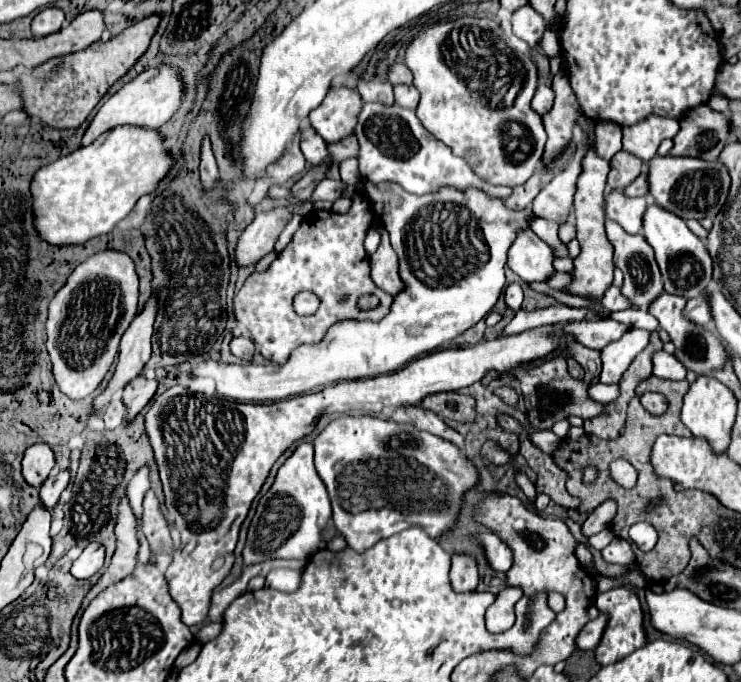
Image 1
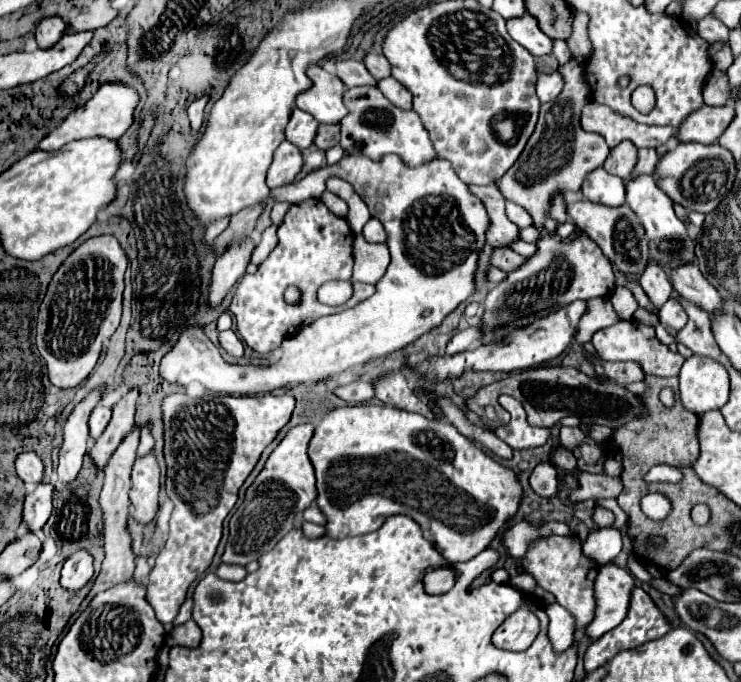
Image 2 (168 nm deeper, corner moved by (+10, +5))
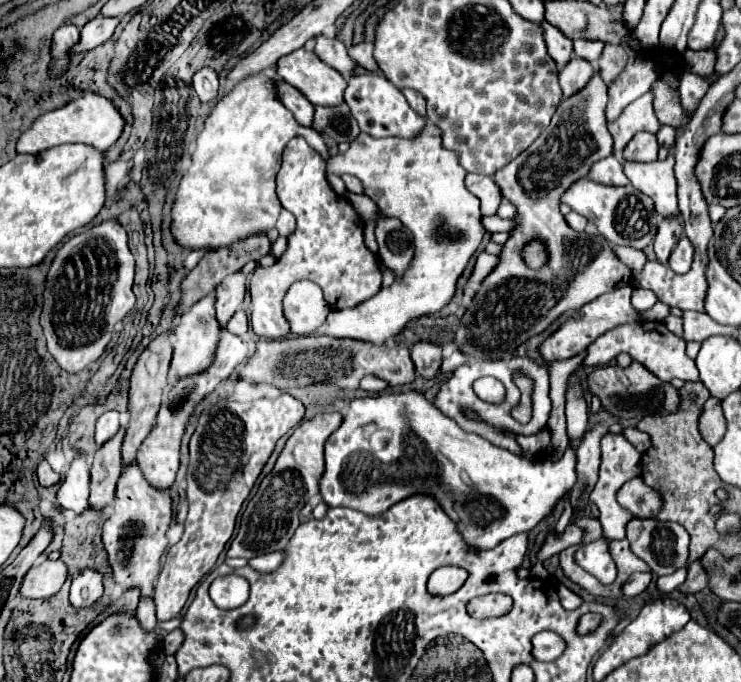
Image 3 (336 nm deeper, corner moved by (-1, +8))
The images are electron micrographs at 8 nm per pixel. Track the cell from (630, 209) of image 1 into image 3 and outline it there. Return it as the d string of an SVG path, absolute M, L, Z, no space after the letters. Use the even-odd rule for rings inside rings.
M607 156L599 162L595 162L587 174L593 182L599 184L611 184L611 186L627 186L627 176L623 174L623 164L615 156Z

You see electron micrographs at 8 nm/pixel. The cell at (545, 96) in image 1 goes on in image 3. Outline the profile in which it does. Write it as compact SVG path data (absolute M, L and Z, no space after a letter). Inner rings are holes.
M573 56L571 62L561 70L561 88L563 94L569 98L571 94L577 94L579 90L583 90L583 86L587 86L587 82L591 80L591 76L595 74L595 68L591 62Z

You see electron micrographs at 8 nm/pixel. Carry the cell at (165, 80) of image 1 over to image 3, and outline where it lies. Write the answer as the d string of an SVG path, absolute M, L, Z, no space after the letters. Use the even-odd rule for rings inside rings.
M85 94L77 100L71 100L69 104L45 112L43 116L39 116L31 128L27 132L21 134L21 138L17 140L17 152L25 152L25 154L39 154L47 148L59 146L59 144L69 144L69 142L79 142L79 144L87 144L93 146L95 150L103 152L107 150L123 132L123 118L119 114L119 110L113 106L111 100L99 96L99 94Z

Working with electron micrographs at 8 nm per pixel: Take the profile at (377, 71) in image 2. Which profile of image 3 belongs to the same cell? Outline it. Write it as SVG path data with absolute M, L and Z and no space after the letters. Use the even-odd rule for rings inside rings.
M361 42L361 44L353 44L349 50L349 56L355 60L357 66L369 70L369 72L377 72L377 62L373 58L373 44L371 42Z

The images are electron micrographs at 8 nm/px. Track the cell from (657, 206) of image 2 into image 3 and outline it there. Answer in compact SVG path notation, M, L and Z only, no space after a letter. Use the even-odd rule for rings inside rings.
M671 154L665 160L655 160L655 162L623 160L625 176L629 178L629 182L637 190L653 198L655 208L659 210L661 216L679 212L673 164L675 164L675 159Z

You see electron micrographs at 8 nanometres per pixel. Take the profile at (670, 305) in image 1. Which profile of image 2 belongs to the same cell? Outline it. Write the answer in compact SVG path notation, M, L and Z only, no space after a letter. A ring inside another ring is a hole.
M648 265L648 269L640 275L640 285L646 291L652 307L658 311L672 295L672 283L668 275L658 267L658 265Z

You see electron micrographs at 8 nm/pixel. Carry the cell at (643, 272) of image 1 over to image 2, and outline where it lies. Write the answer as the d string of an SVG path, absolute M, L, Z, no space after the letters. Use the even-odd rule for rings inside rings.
M580 199L568 205L568 215L582 231L586 231L598 243L598 247L616 265L616 269L620 269L622 273L634 273L634 275L644 273L648 265L648 241L642 225L638 223L630 207L622 205L620 209L608 209L606 205L596 205L586 199Z

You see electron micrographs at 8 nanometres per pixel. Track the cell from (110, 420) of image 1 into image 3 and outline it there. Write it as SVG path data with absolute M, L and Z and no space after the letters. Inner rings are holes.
M103 412L97 420L95 428L95 442L97 446L103 446L107 440L111 440L119 432L119 412Z

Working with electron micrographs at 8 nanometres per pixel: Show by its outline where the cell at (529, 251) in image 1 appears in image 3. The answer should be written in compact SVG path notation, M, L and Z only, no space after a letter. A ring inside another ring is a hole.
M467 174L465 176L465 188L475 194L481 200L481 214L483 216L493 216L501 204L499 198L499 188L489 176L483 174Z

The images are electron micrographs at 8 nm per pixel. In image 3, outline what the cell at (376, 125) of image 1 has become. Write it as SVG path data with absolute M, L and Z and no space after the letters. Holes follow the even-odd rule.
M361 74L351 76L345 88L345 102L349 104L351 112L355 114L355 120L359 122L361 132L371 134L375 138L387 138L387 136L399 136L399 138L413 138L423 130L425 118L415 114L411 106L407 104L405 96L399 88L395 88L385 76L381 74Z

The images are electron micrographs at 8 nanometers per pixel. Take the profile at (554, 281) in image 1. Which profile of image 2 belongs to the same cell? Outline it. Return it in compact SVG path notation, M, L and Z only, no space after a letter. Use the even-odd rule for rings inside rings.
M496 249L492 255L492 265L506 273L510 273L514 267L522 267L522 263L526 263L526 257L514 253L512 249Z

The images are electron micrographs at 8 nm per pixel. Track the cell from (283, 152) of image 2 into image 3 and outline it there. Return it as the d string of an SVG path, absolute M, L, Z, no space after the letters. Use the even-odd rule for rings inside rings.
M293 138L285 148L283 164L277 174L277 196L279 196L281 206L297 218L297 228L289 236L289 246L287 246L285 254L269 268L263 268L263 266L255 268L251 282L249 282L251 326L257 336L269 338L269 340L285 338L289 334L289 326L283 316L281 300L293 282L309 278L311 282L321 286L321 290L327 298L327 304L331 304L331 308L353 308L359 302L377 294L381 290L381 278L383 278L383 274L379 270L379 256L369 252L367 246L363 244L361 216L355 212L355 208L351 206L351 202L345 196L339 196L333 192L333 188L329 186L329 182L325 178L325 160L303 138Z

